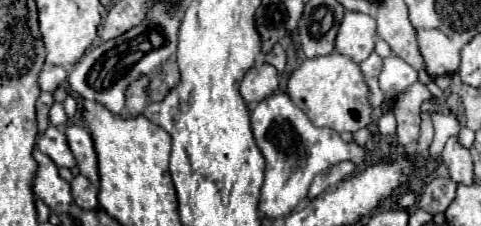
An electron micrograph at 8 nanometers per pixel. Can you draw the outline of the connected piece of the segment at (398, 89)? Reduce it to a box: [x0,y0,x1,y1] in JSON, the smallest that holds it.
[379,55,419,99]

